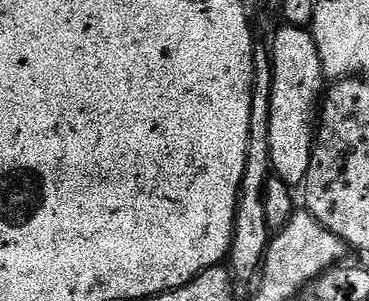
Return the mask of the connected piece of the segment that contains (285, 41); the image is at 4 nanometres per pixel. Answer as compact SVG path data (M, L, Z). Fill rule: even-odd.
M281 25L281 30L270 41L272 51L272 95L270 96L270 160L272 174L281 178L287 186L296 188L306 176L306 168L310 168L310 156L314 141L314 123L318 118L318 103L326 86L324 69L318 56L318 48L314 44L311 33L299 26Z

